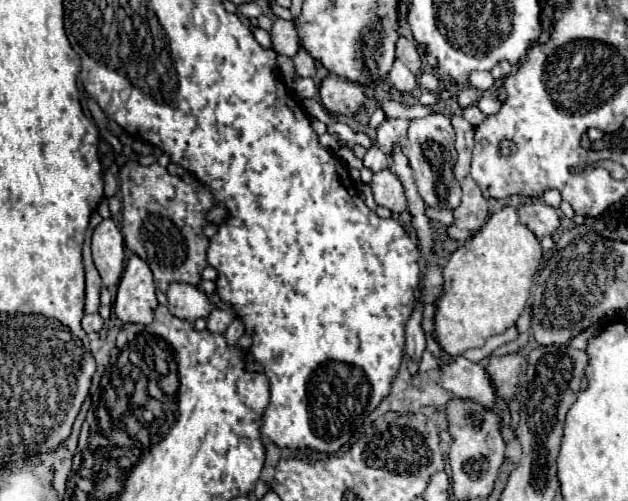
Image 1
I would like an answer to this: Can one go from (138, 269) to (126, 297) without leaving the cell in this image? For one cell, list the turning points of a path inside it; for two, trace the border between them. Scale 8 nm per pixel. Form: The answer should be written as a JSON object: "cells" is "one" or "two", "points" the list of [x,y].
{"cells":"one","points":[[128,282]]}

